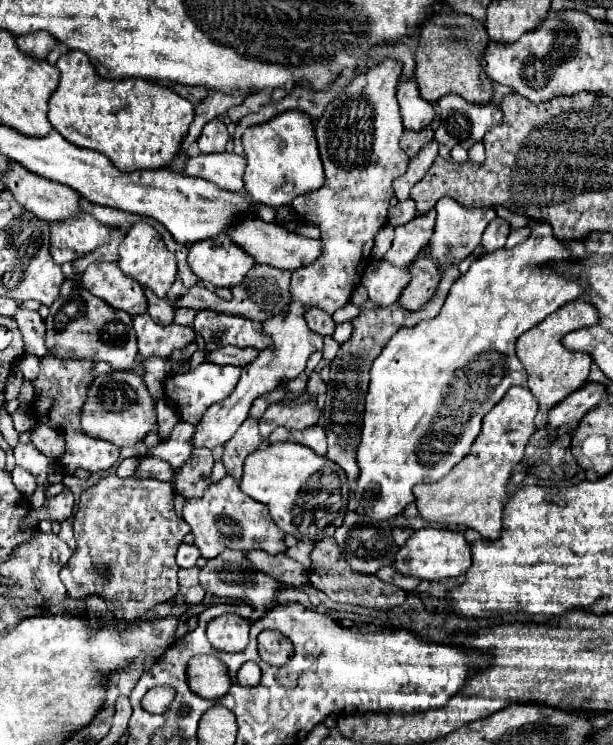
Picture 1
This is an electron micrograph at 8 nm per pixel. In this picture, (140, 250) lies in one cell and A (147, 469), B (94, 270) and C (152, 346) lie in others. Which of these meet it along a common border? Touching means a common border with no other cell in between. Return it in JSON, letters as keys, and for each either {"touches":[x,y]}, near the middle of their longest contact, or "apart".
{"A":"apart","B":{"touches":[129,275]},"C":"apart"}

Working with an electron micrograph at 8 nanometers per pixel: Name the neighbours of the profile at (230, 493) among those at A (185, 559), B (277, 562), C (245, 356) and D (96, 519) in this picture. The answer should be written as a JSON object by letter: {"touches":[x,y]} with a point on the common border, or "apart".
{"A":{"touches":[197,548]},"B":{"touches":[265,551]},"C":"apart","D":{"touches":[187,523]}}

